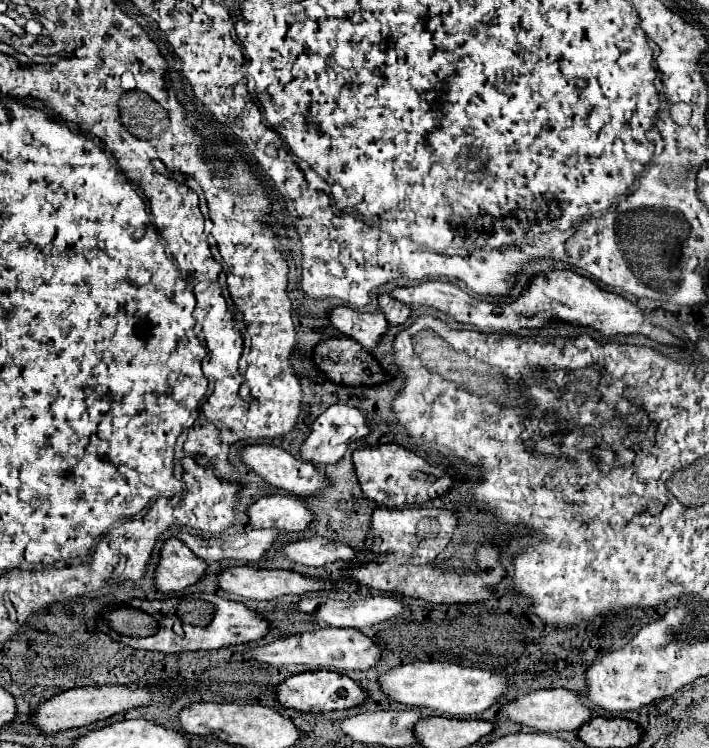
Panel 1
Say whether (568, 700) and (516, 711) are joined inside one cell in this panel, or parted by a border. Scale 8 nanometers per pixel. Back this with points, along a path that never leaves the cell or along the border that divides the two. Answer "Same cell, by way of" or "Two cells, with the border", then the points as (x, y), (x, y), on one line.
Same cell, by way of (542, 709)

